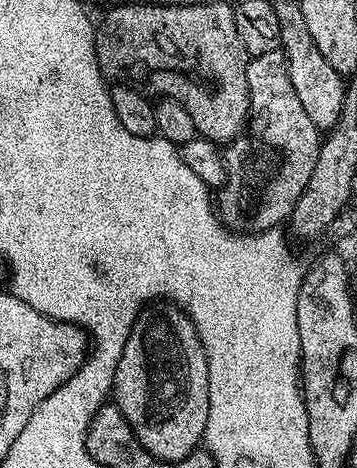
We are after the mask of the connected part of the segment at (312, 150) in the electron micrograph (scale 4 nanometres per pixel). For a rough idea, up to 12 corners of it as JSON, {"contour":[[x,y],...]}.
{"contour":[[282,48],[247,63],[251,111],[226,146],[220,221],[282,226],[321,130]]}

